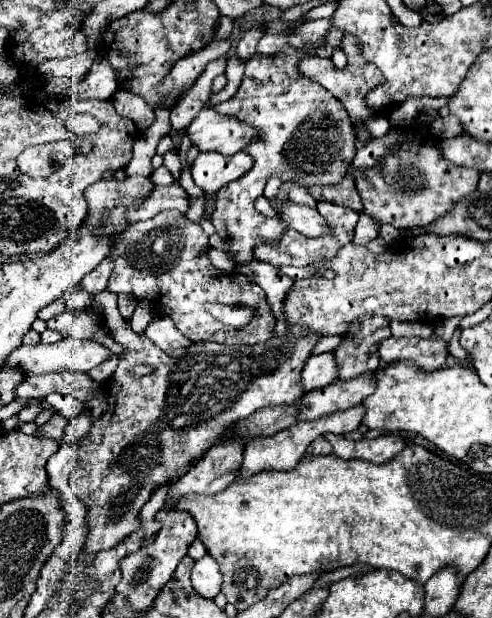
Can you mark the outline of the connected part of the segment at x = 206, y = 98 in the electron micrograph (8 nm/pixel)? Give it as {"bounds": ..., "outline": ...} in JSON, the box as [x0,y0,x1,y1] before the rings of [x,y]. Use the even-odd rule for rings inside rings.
{"bounds":[170,58,226,130],"outline":[[[226,58],[214,60],[206,66],[204,74],[196,80],[196,84],[186,92],[172,108],[170,114],[170,124],[174,130],[184,130],[194,116],[198,116],[200,110],[210,108],[210,98],[212,98],[212,80],[226,70]]]}

